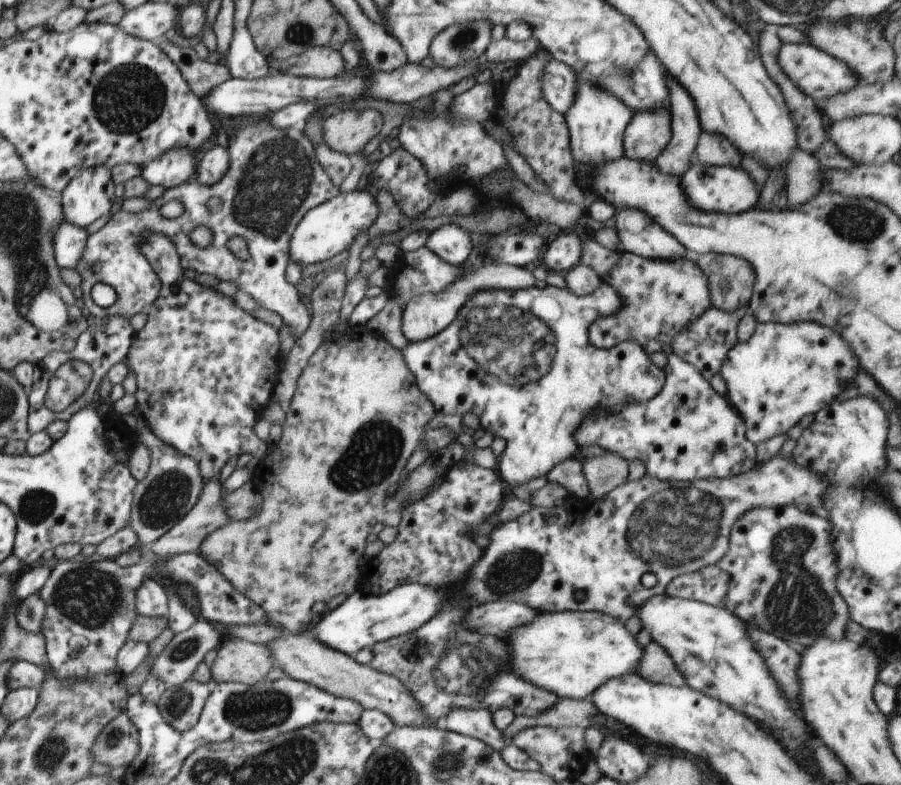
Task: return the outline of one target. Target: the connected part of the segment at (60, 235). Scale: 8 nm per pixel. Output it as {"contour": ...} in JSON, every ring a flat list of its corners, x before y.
{"contour":[[62,218,53,232,53,249,59,268,75,268,86,246,88,232]]}

